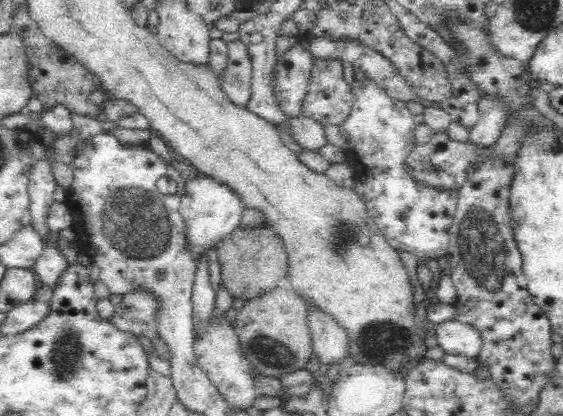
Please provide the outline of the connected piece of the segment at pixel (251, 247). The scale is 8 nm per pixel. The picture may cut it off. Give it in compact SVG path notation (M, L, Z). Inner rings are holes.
M266 226L253 230L236 228L214 251L221 265L223 287L234 299L252 300L286 281L287 252Z

